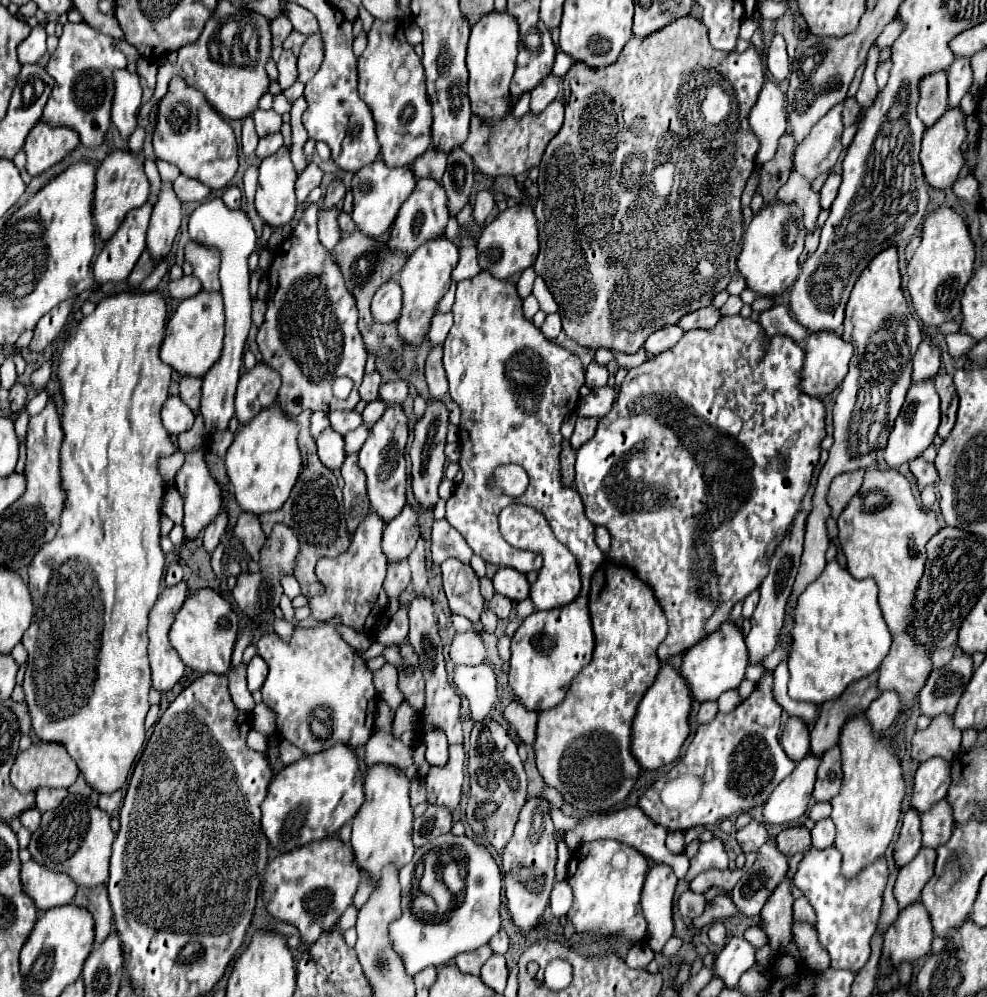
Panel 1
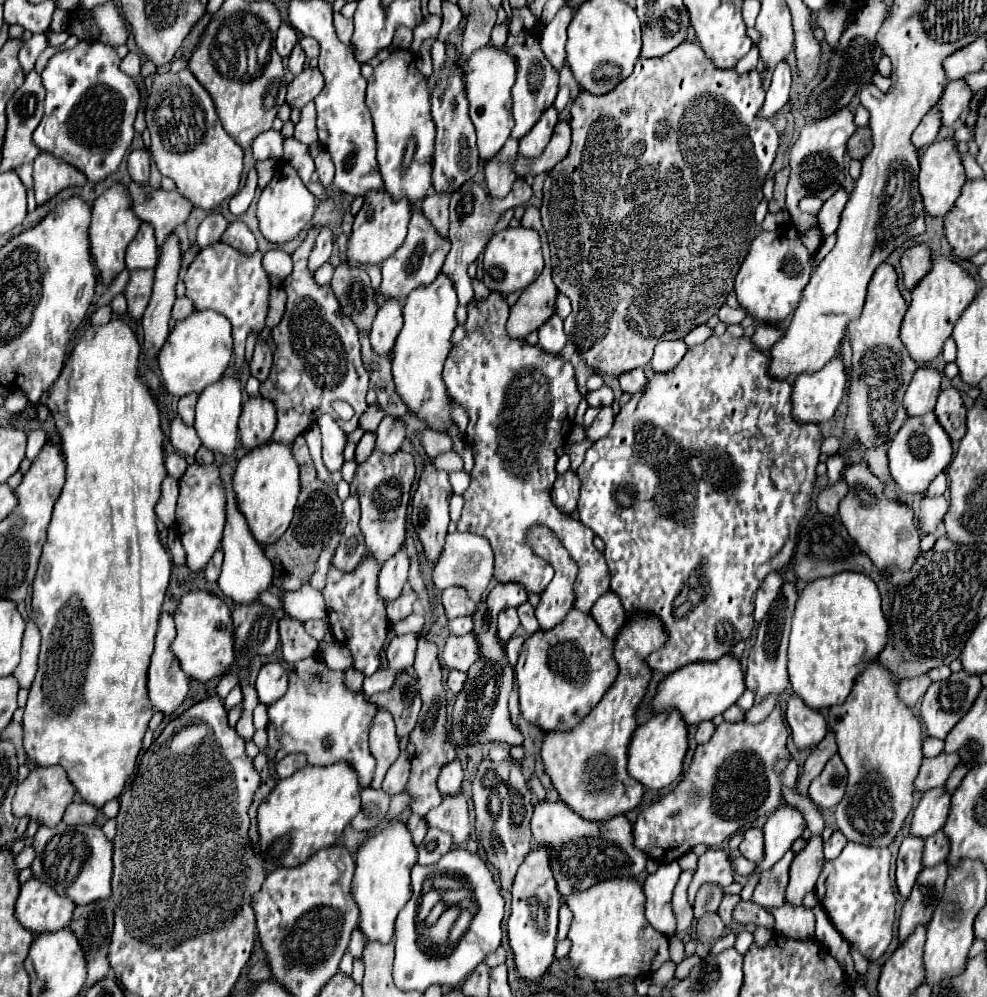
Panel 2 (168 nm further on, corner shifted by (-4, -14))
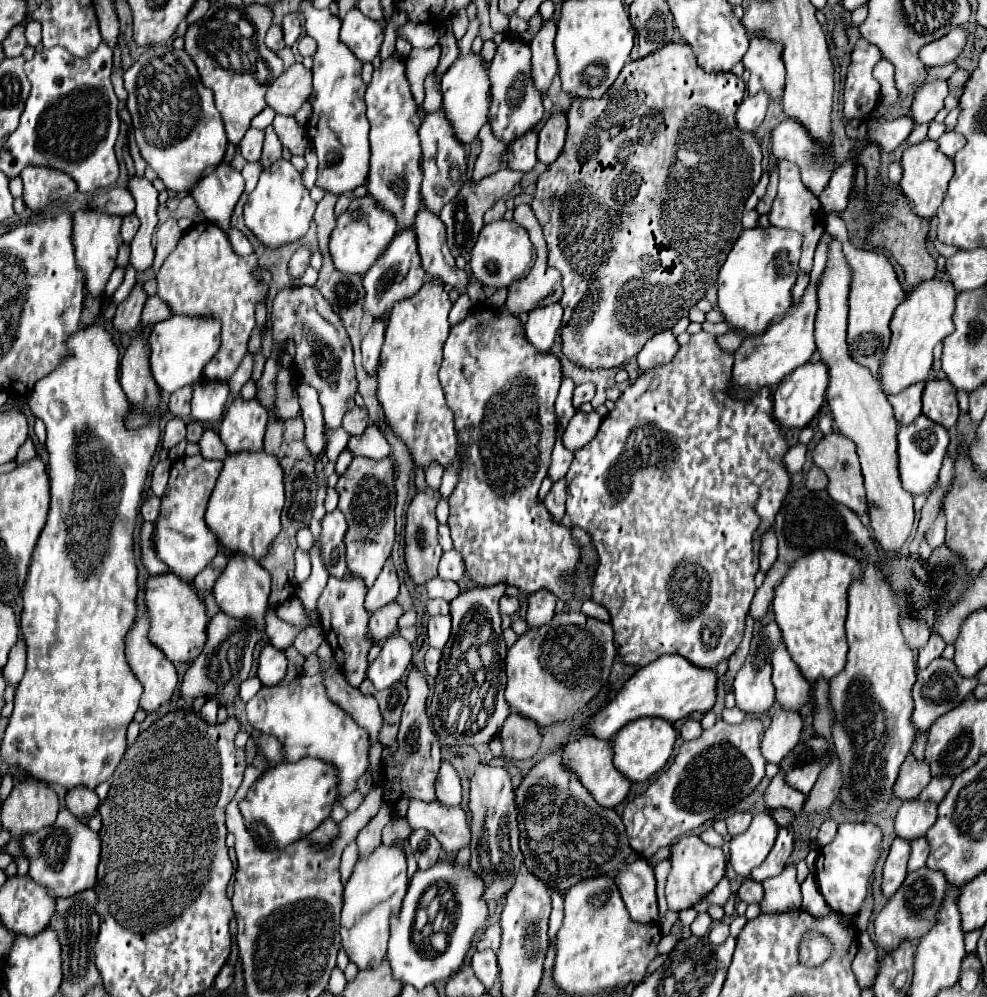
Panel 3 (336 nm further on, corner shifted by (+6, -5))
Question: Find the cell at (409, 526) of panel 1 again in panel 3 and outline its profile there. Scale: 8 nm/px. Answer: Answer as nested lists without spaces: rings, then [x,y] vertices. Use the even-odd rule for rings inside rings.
[[[389,560],[383,568],[383,572],[379,574],[377,582],[373,584],[373,588],[369,588],[367,592],[367,600],[365,600],[365,608],[367,612],[375,612],[379,608],[383,608],[385,604],[393,602],[395,596],[399,592],[399,578],[395,574],[395,566]]]

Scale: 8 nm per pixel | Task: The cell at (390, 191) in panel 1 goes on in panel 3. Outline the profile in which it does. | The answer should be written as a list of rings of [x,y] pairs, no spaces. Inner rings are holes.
[[[369,194],[363,198],[353,198],[351,206],[347,208],[347,212],[343,212],[337,218],[337,224],[331,232],[329,252],[331,252],[333,264],[341,272],[363,276],[377,262],[379,254],[385,252],[385,248],[393,240],[395,232],[397,232],[397,222],[393,222],[393,218],[389,218],[389,214],[385,214],[385,210],[377,210],[377,206],[373,206],[373,198],[369,198]]]

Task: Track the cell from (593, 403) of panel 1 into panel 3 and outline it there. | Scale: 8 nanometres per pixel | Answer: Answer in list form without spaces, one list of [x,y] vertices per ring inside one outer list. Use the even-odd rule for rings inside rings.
[[[595,410],[589,412],[589,414],[577,412],[571,418],[569,426],[565,428],[561,440],[563,440],[563,444],[565,444],[567,450],[577,452],[579,448],[583,448],[585,444],[589,444],[593,440],[593,436],[597,434],[599,426],[601,426],[601,416]]]

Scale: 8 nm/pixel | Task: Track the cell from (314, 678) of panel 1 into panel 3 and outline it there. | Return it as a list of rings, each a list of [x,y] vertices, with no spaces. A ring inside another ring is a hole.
[[[319,676],[295,678],[289,686],[261,688],[255,698],[247,702],[247,718],[255,730],[275,736],[283,746],[283,758],[297,762],[305,756],[319,758],[333,764],[339,774],[339,800],[351,794],[357,780],[367,772],[369,734],[345,714],[337,704],[329,702]]]

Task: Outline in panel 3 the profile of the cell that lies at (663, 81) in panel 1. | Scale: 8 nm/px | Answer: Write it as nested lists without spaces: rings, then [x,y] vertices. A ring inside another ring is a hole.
[[[667,44],[661,50],[637,60],[629,62],[617,82],[607,90],[605,96],[597,100],[573,100],[569,112],[567,112],[567,140],[561,156],[539,176],[535,198],[531,202],[533,214],[539,220],[543,228],[543,238],[549,248],[549,260],[547,264],[551,268],[557,268],[563,276],[563,322],[561,322],[561,340],[563,340],[563,354],[573,364],[589,370],[597,368],[619,368],[633,356],[641,352],[645,342],[653,338],[661,330],[669,330],[675,326],[675,322],[683,316],[687,316],[689,308],[695,306],[707,292],[709,286],[715,284],[717,274],[731,252],[733,244],[737,242],[739,234],[743,232],[741,218],[745,210],[745,200],[753,192],[755,184],[761,178],[761,146],[759,140],[753,134],[745,134],[737,130],[735,124],[735,112],[741,104],[745,94],[745,82],[731,74],[731,72],[705,72],[697,62],[687,44]]]

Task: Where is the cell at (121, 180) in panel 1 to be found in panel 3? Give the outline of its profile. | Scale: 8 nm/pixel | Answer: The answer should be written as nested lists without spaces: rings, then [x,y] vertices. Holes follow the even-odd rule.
[[[79,210],[73,214],[73,246],[79,270],[85,276],[85,288],[93,298],[99,298],[105,290],[105,284],[115,270],[117,250],[121,246],[121,218],[101,218],[101,214],[85,214]]]

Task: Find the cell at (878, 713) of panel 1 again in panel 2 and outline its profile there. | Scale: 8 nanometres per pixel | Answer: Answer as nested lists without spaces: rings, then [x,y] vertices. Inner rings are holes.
[[[927,675],[923,677],[917,677],[917,679],[907,679],[903,683],[899,683],[899,689],[897,689],[897,695],[903,703],[907,703],[907,707],[915,707],[917,701],[925,695],[925,691],[929,689],[931,685],[931,679]]]

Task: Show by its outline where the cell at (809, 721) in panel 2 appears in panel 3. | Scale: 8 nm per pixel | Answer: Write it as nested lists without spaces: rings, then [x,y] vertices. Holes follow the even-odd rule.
[[[783,642],[771,654],[773,664],[773,684],[777,690],[777,704],[785,710],[799,710],[803,704],[809,702],[811,684],[803,678],[797,670],[797,664],[791,660]]]

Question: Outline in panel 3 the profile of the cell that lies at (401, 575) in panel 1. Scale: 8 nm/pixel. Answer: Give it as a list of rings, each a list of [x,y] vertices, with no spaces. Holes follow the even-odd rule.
[[[391,602],[389,606],[377,610],[377,614],[371,614],[369,620],[369,640],[373,644],[379,644],[381,640],[389,638],[397,632],[397,620],[403,614],[403,608],[397,602]]]

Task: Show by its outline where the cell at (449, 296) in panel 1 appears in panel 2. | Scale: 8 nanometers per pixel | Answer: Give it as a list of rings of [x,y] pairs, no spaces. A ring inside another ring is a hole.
[[[517,179],[513,183],[513,189],[509,191],[509,195],[505,199],[499,199],[499,201],[493,201],[487,193],[483,193],[473,181],[467,181],[463,183],[453,195],[451,195],[451,205],[449,205],[449,211],[451,211],[451,217],[449,217],[449,241],[451,241],[451,251],[443,263],[443,271],[455,281],[455,289],[457,289],[457,295],[459,295],[459,305],[467,305],[471,299],[473,299],[473,289],[471,289],[471,277],[467,275],[467,265],[473,263],[479,253],[485,249],[485,245],[489,243],[491,239],[491,231],[493,231],[493,225],[497,223],[497,219],[501,217],[503,211],[507,209],[513,209],[517,205],[523,205],[531,199],[533,191],[531,187],[525,183],[525,179]]]

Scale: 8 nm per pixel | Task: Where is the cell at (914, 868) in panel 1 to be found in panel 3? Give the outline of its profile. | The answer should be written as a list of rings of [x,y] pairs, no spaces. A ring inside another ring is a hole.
[[[925,866],[917,872],[909,872],[901,888],[875,918],[875,942],[885,952],[895,950],[903,940],[919,942],[919,938],[923,938],[935,926],[937,912],[945,900],[945,890],[947,890],[947,880],[941,872],[929,870]]]

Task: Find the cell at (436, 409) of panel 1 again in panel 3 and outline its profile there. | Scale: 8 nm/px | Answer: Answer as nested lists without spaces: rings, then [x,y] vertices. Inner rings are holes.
[[[429,488],[427,492],[417,492],[413,498],[409,510],[407,510],[407,526],[405,526],[405,564],[407,574],[413,580],[413,584],[421,586],[429,580],[437,578],[437,564],[441,558],[441,546],[437,542],[437,518],[435,518],[435,506],[441,500],[441,494]]]

